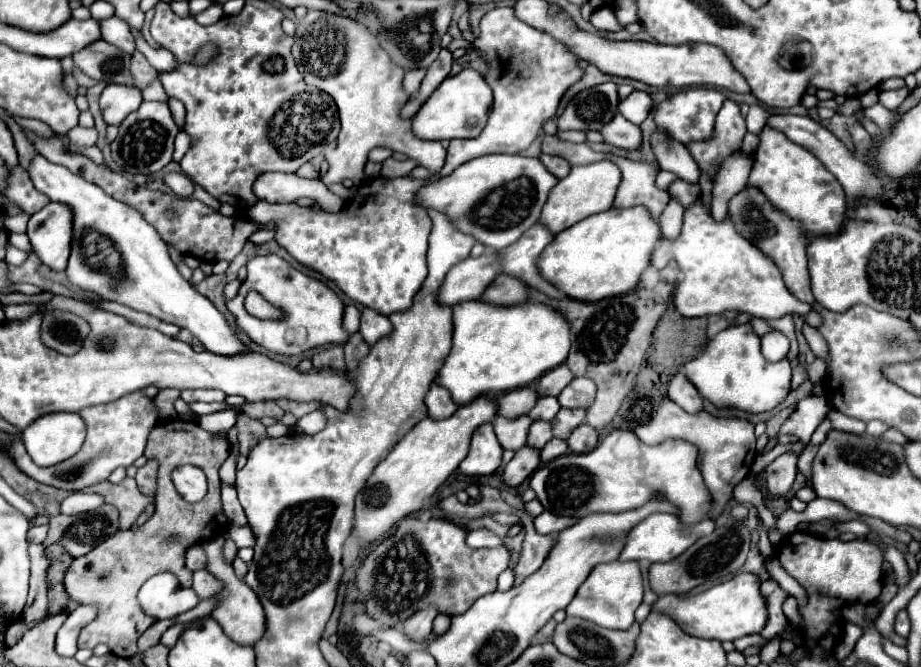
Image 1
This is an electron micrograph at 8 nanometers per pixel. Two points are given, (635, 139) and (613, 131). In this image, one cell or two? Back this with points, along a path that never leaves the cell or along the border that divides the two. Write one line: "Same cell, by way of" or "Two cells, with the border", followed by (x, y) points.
Same cell, by way of (624, 128)

